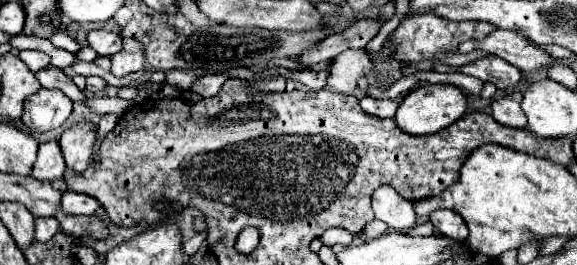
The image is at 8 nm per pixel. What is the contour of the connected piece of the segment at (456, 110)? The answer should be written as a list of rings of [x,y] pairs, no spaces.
[[[427,83],[427,85],[421,85],[405,95],[405,99],[401,101],[401,105],[397,109],[395,121],[405,133],[431,135],[431,133],[437,133],[437,131],[449,127],[459,117],[463,117],[465,109],[467,109],[467,97],[465,97],[463,89],[459,89],[455,85],[441,85],[441,83],[431,85],[431,83]]]

